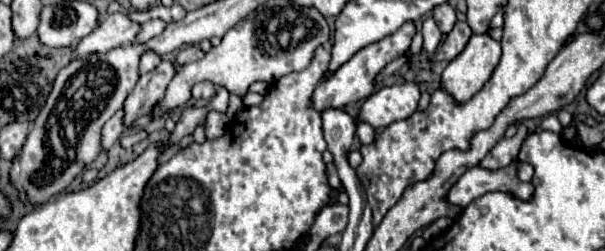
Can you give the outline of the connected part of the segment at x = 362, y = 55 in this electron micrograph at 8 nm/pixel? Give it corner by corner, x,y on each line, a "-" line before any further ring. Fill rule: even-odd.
407,21
407,23
403,23
393,35
387,35
387,37
383,37
381,41
375,41
375,43
371,43
371,45
359,49
359,51
357,51
347,63
343,63
335,73
331,73
327,79
323,77
323,79
319,81
319,85
315,87
313,97
311,97
311,107
313,107
315,111
323,113
325,109
331,109
331,107
341,109
341,107
345,107
345,105
349,105
349,103
357,103
357,101
361,101
361,99
367,99
367,97
375,91
375,85
373,85
375,75
377,75
389,61
393,61
395,57
401,57
401,55
409,49
409,43
411,43
413,35
415,35
415,25
413,25
411,21

